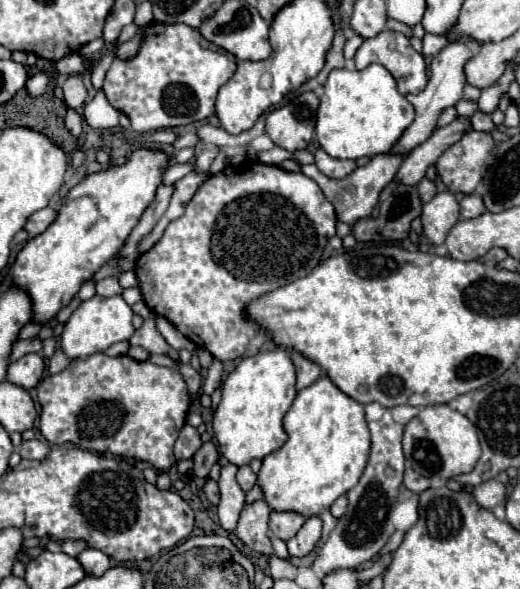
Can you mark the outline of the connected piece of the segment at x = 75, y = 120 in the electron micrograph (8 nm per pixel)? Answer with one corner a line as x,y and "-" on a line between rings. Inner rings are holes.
67,110
66,116
64,118
64,123
69,132
78,137
82,132
83,124
82,115
78,114
75,110

